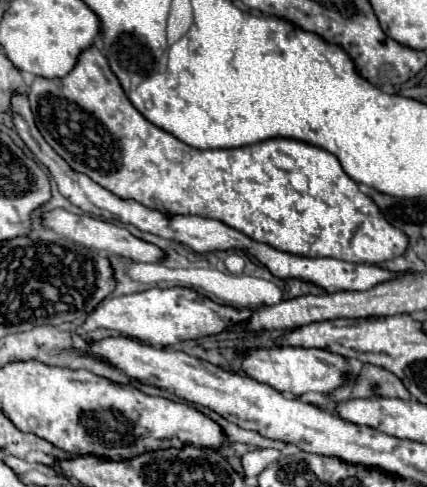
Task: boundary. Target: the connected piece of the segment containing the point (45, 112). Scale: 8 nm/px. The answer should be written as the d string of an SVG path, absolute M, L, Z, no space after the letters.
M88 46L80 52L76 66L64 78L36 78L28 88L30 108L44 140L76 172L88 174L100 186L120 198L132 198L164 214L194 214L220 220L248 238L288 254L310 258L338 258L346 262L380 264L404 254L408 238L388 226L380 208L358 190L358 184L342 170L340 162L326 150L290 138L272 138L230 150L198 150L148 122L126 98L106 56Z

